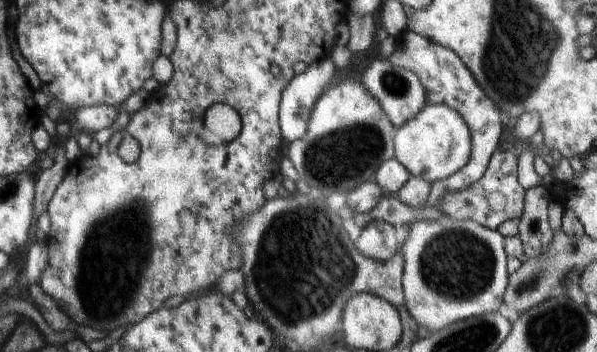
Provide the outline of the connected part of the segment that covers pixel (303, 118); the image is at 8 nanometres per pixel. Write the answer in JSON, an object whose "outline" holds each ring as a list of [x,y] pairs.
{"outline":[[[332,57],[313,61],[309,63],[304,73],[295,75],[282,91],[279,109],[280,127],[288,144],[306,135],[314,103],[330,86],[334,73],[336,65]]]}

